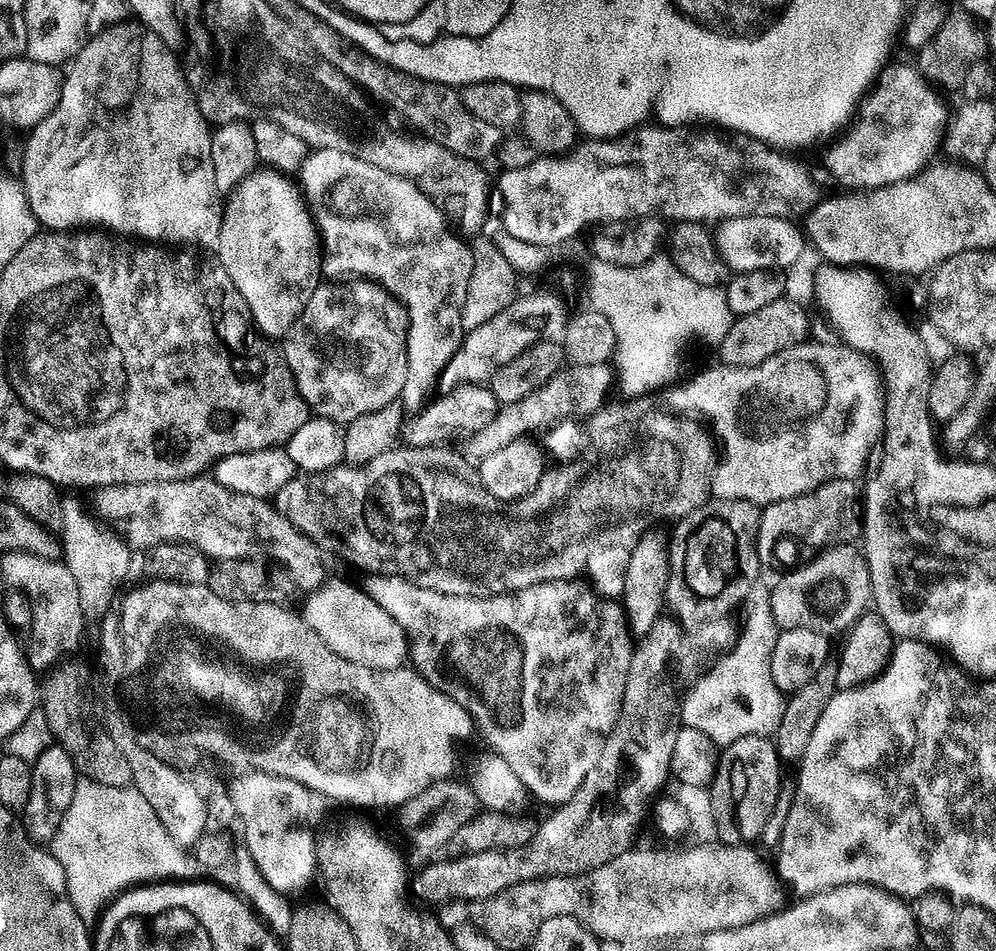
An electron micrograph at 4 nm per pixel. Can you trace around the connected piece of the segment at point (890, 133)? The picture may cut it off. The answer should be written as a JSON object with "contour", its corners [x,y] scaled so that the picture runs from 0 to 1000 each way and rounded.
{"contour":[[[893,66],[880,83],[878,91],[861,116],[854,135],[843,145],[843,151],[836,150],[831,160],[831,177],[837,188],[848,193],[851,200],[872,200],[892,197],[923,183],[932,176],[935,165],[945,159],[948,137],[954,125],[954,114],[948,110],[937,89],[933,88],[924,73],[912,67]]]}

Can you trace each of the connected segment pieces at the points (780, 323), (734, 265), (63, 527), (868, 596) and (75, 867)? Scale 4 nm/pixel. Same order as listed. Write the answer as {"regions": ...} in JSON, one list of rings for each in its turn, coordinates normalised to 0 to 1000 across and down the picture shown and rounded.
{"regions":[[[[788,313],[773,318],[773,322],[765,322],[765,326],[757,326],[757,330],[738,333],[725,360],[721,364],[722,377],[726,382],[734,383],[736,387],[748,387],[749,385],[761,385],[769,381],[769,376],[777,376],[785,368],[789,368],[794,362],[806,359],[811,349],[810,327],[804,323],[795,321]]],[[[733,229],[718,237],[717,251],[721,267],[736,287],[757,284],[788,284],[799,274],[809,257],[809,248],[794,231],[785,229]]],[[[65,521],[60,528],[58,567],[62,577],[62,588],[70,604],[74,606],[74,612],[77,613],[81,644],[85,649],[99,650],[113,634],[111,631],[116,623],[116,614],[123,612],[124,605],[133,593],[135,580],[109,554],[97,546],[91,547],[84,539],[83,532],[72,522],[75,521]]],[[[858,571],[839,572],[835,576],[826,577],[822,583],[816,584],[812,593],[807,593],[804,597],[799,597],[796,601],[791,601],[773,621],[773,634],[777,654],[780,661],[805,660],[815,661],[824,665],[832,671],[838,670],[838,665],[842,667],[850,666],[851,661],[865,645],[872,642],[876,632],[876,613],[873,612],[873,599],[871,592],[867,589],[867,581]]],[[[83,818],[77,819],[74,839],[70,839],[70,852],[66,852],[58,873],[51,881],[50,895],[64,916],[68,943],[78,965],[89,974],[99,968],[104,956],[121,938],[134,932],[165,927],[170,923],[193,923],[199,917],[196,899],[173,884],[171,877],[167,877],[167,869],[163,869],[159,856],[155,856],[155,848],[151,848],[151,843],[147,843],[137,829],[106,826],[102,822]]]]}

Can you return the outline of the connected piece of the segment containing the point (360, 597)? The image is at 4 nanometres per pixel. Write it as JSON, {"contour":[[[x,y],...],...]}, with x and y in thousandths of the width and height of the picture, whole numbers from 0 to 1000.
{"contour":[[[329,608],[320,618],[310,621],[307,629],[303,649],[335,688],[380,705],[396,705],[407,697],[409,670],[394,647],[364,617],[356,618],[353,614]]]}

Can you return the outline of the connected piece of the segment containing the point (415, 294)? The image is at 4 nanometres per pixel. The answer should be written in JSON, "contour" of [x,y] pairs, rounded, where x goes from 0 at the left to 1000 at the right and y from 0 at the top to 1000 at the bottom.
{"contour":[[[318,156],[310,159],[308,166],[305,167],[304,175],[301,176],[299,192],[306,209],[309,211],[313,229],[317,233],[317,242],[321,246],[324,289],[329,292],[366,292],[377,294],[379,299],[383,299],[393,311],[398,312],[406,321],[406,326],[410,330],[410,344],[408,346],[410,355],[410,392],[408,393],[408,402],[402,411],[401,423],[407,436],[421,436],[435,420],[442,402],[442,395],[446,392],[446,387],[456,376],[456,372],[461,368],[462,362],[468,352],[464,341],[465,319],[468,318],[468,305],[469,301],[472,300],[472,286],[475,281],[471,258],[455,243],[450,232],[446,230],[446,224],[443,223],[442,218],[418,195],[417,189],[410,189],[400,183],[392,183],[388,179],[380,179],[380,175],[371,175],[371,170],[363,170],[363,166],[359,166],[355,162],[347,162],[343,158],[331,158],[330,156]]]}

